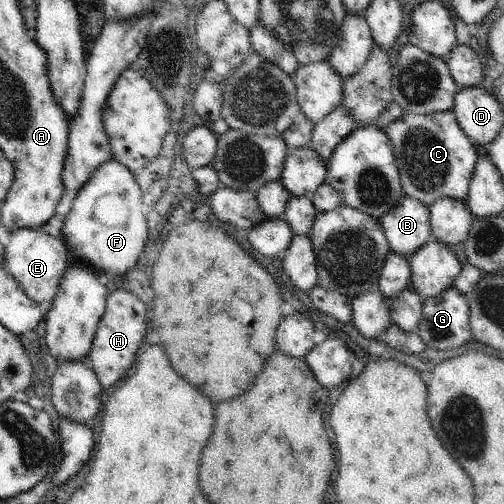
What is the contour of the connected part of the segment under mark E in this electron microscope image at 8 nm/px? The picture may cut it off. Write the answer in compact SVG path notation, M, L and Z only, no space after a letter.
M20 228L11 232L10 242L6 247L6 270L20 284L20 288L37 303L48 306L60 288L60 282L72 264L72 256L61 238L56 238L42 228Z

